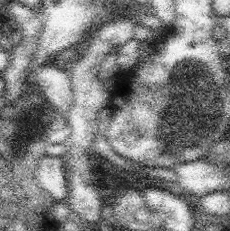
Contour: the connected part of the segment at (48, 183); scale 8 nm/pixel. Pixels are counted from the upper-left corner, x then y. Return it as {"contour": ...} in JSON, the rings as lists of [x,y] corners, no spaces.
{"contour":[[[45,156],[40,159],[37,169],[40,187],[57,202],[66,200],[69,195],[66,160],[65,157]]]}

